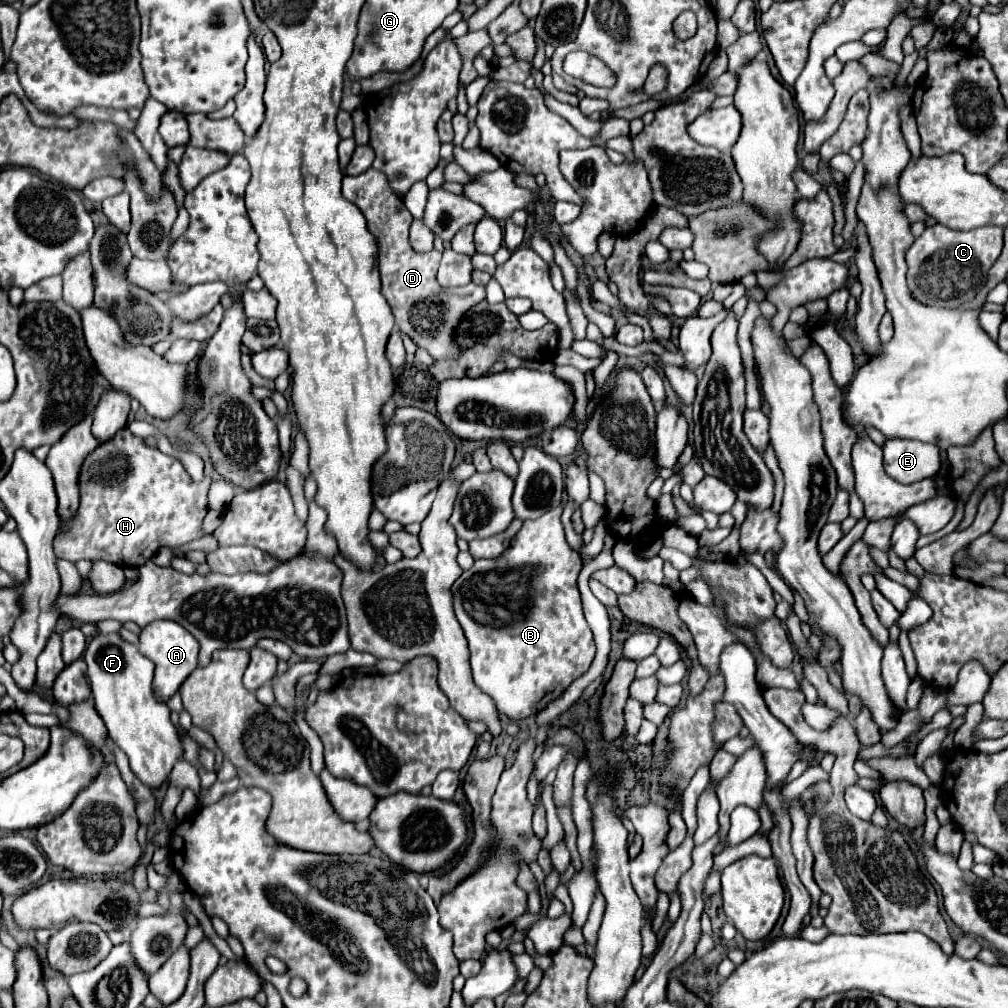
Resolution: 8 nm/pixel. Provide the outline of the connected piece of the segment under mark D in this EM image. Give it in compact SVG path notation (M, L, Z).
M370 168L360 176L344 176L342 194L346 200L360 208L360 212L368 220L368 230L378 240L378 268L382 276L382 294L392 306L398 330L408 334L414 340L414 344L426 348L428 354L436 360L458 356L452 332L458 326L462 312L486 298L484 286L470 282L460 288L442 288L440 284L436 284L436 272L442 254L436 250L426 254L412 252L408 242L408 228L414 218L404 206L402 198L398 198L392 192L392 188L388 188L388 180L382 172Z

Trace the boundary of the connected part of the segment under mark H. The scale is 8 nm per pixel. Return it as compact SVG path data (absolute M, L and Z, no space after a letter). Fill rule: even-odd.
M122 428L116 432L114 440L100 444L86 458L86 464L80 472L80 508L66 528L60 526L60 532L54 540L54 552L58 558L70 562L88 558L122 566L142 566L164 546L178 548L206 536L202 530L202 520L208 512L208 486L210 482L206 478L196 484L180 460L162 454L156 448L148 448L142 438L136 438L128 428Z

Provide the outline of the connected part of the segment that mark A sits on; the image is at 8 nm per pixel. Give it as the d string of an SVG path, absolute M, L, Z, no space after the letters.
M158 620L142 628L140 652L156 664L154 696L158 702L168 702L198 666L198 642L194 640L194 636L190 636L190 632L186 632L180 624L174 624L172 620Z

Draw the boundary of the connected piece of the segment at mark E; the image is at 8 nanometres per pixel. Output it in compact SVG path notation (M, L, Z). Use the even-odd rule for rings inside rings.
M886 438L882 450L886 474L900 484L914 484L932 478L940 470L940 450L934 444Z

